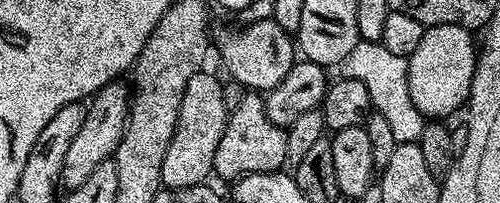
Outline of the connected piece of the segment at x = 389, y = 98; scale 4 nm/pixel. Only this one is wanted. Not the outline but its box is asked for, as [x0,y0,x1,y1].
[339,39,427,144]

